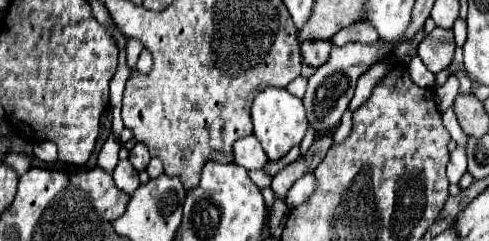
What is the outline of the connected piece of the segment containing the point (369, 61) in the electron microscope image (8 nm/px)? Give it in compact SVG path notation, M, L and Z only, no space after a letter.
M376 41L372 45L362 45L362 43L348 43L344 47L332 47L332 55L330 55L330 61L324 63L322 67L316 69L316 73L308 79L308 87L306 87L306 93L302 97L302 103L304 103L304 109L306 109L306 115L308 115L308 123L318 131L330 131L334 129L344 111L348 109L348 103L354 95L354 89L356 89L356 81L360 75L364 75L372 65L378 63L380 57L392 53L396 47L392 43L386 43L386 41Z

